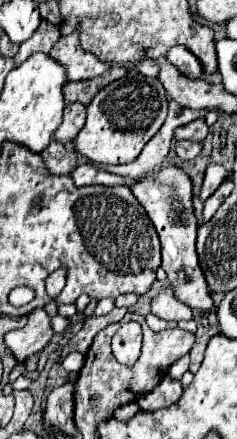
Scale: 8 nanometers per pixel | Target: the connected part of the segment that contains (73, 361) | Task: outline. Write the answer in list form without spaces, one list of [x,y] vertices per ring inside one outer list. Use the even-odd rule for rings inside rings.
[[[73,352],[73,354],[69,354],[69,356],[61,362],[61,366],[63,366],[67,372],[79,372],[79,368],[83,366],[83,362],[85,362],[85,356],[79,354],[79,352]]]

